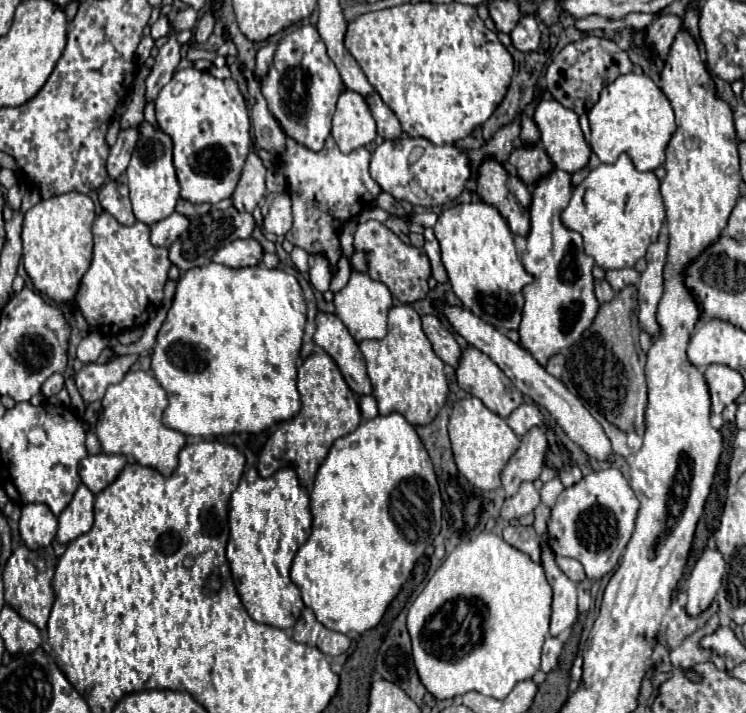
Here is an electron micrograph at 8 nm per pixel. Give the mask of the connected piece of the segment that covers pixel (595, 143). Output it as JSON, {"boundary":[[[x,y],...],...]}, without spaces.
{"boundary":[[[628,73],[604,87],[588,119],[592,131],[590,147],[602,163],[614,163],[620,153],[628,153],[638,171],[654,171],[664,165],[664,151],[672,131],[676,131],[676,123],[666,95],[648,75]]]}

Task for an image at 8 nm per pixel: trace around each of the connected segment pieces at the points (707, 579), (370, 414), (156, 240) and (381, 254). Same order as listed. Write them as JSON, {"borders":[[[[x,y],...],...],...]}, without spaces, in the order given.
{"borders":[[[[706,547],[698,563],[694,565],[686,585],[686,595],[688,595],[686,613],[690,617],[698,617],[702,611],[710,607],[710,603],[714,601],[720,589],[722,575],[724,575],[724,559],[720,551],[716,547],[712,549]]],[[[362,395],[360,397],[360,413],[362,413],[362,419],[374,419],[378,415],[374,395]]],[[[172,213],[170,217],[154,223],[152,229],[152,245],[158,247],[170,247],[186,229],[188,229],[188,217],[180,215],[180,213]]],[[[366,221],[366,223],[360,223],[354,233],[354,249],[366,253],[368,275],[374,281],[384,283],[400,303],[416,303],[428,295],[430,261],[426,261],[424,247],[406,245],[398,235],[394,235],[380,221]]]]}

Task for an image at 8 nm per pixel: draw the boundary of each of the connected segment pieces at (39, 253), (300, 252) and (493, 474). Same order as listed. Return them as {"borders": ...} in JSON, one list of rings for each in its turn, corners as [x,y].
{"borders":[[[[64,193],[34,205],[24,213],[22,245],[24,269],[36,291],[56,303],[74,301],[80,281],[92,261],[94,203],[82,193]]],[[[295,246],[290,256],[294,266],[298,271],[307,272],[309,270],[309,254],[306,253],[304,249]]],[[[466,397],[462,401],[456,401],[452,407],[450,423],[448,423],[448,435],[452,443],[452,453],[458,471],[478,489],[482,491],[494,491],[500,483],[500,473],[506,467],[508,459],[516,453],[520,447],[520,437],[514,435],[514,431],[508,427],[506,419],[484,407],[484,403],[478,397]]]]}

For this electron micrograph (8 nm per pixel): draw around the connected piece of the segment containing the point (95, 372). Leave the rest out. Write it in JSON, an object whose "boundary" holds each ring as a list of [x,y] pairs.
{"boundary":[[[124,355],[124,357],[114,357],[104,365],[98,363],[84,365],[76,375],[76,387],[82,399],[86,403],[102,399],[106,387],[110,383],[120,383],[120,379],[130,371],[136,359],[138,359],[136,355]]]}

